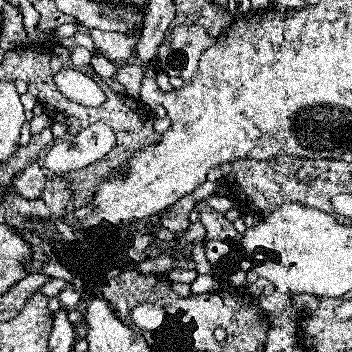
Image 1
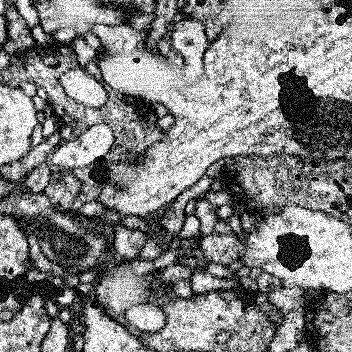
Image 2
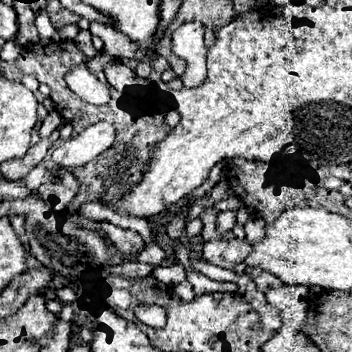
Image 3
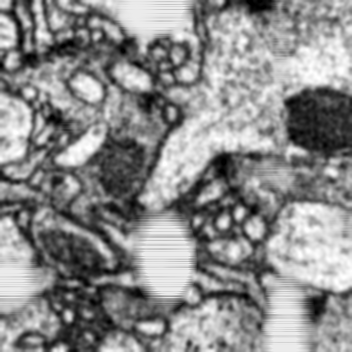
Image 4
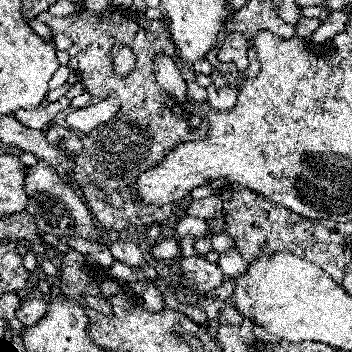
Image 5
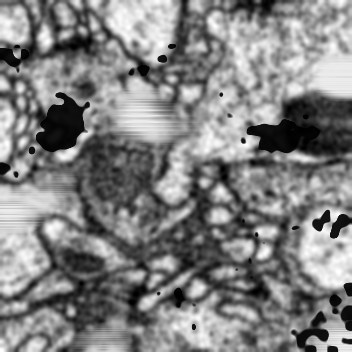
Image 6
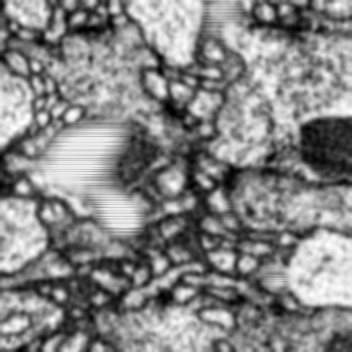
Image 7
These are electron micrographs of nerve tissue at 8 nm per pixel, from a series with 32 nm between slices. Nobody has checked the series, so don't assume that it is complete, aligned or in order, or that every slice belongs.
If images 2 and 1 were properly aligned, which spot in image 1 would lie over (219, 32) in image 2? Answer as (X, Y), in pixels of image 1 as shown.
(218, 31)

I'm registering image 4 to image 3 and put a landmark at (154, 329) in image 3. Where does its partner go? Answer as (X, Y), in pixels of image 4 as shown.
(156, 339)

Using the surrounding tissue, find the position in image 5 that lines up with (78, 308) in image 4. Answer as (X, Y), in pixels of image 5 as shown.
(39, 260)

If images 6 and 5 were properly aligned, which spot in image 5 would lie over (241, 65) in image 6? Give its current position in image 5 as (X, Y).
(277, 94)

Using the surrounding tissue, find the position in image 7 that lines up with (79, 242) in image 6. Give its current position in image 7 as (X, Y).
(72, 224)

